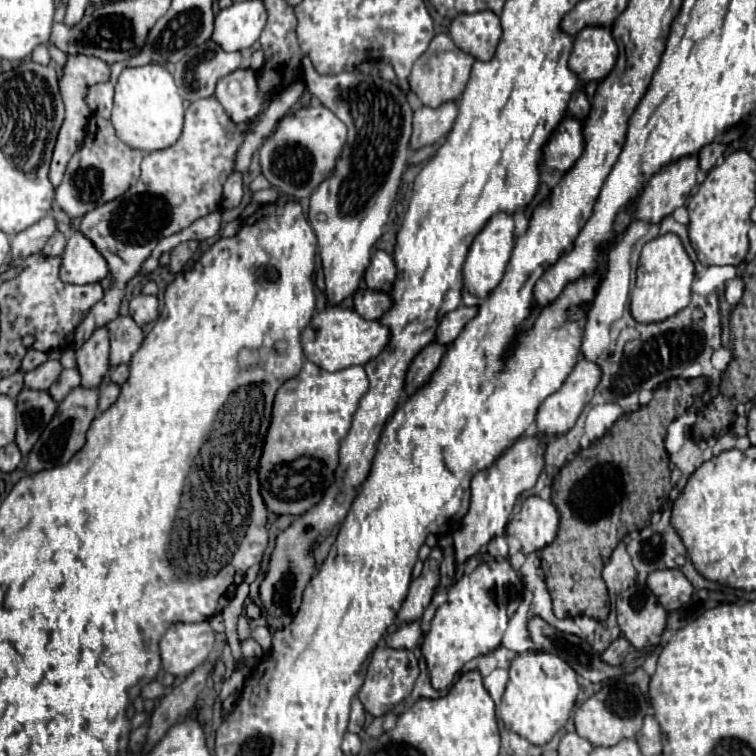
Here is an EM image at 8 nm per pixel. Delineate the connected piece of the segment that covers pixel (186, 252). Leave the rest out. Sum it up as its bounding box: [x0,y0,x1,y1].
[170,241,198,273]

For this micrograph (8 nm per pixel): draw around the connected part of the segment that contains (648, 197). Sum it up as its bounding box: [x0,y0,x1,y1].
[634,157,698,223]

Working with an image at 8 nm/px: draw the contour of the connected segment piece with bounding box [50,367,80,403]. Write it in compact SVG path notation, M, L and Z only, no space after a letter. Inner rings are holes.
M62 369L58 381L50 387L50 395L60 403L72 389L76 389L80 385L80 373L78 369Z

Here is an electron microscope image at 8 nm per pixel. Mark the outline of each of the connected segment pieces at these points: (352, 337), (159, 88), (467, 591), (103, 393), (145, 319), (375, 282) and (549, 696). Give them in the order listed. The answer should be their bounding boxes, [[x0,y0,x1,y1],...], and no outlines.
[[302,307,390,371],[112,65,184,151],[422,560,524,689],[98,381,120,411],[130,293,158,327],[366,249,396,291],[500,651,578,745]]

